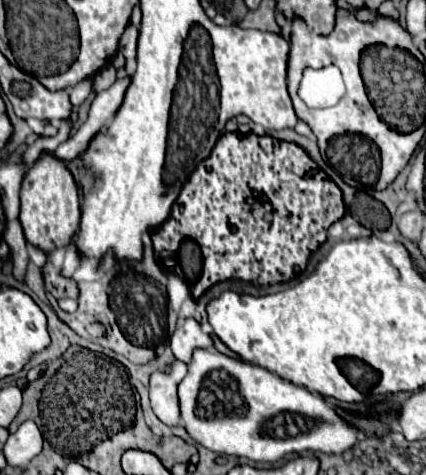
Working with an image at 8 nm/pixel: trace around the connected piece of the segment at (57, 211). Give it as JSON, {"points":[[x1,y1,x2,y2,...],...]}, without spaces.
{"points":[[41,155,25,173,21,185,19,221,27,243,41,249,45,255,73,243,79,231,79,191,63,161,53,155]]}

